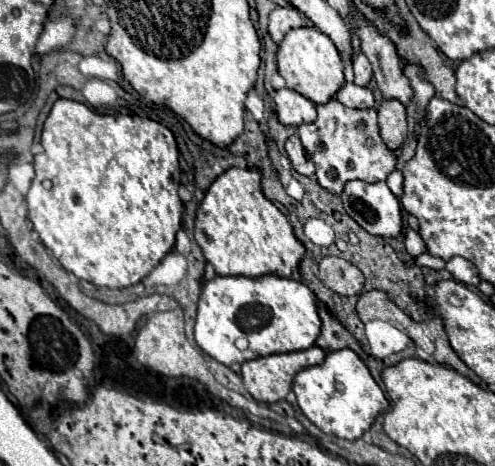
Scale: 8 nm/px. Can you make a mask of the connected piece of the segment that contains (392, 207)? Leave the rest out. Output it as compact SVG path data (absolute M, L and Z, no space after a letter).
M352 180L344 186L342 204L346 214L368 234L398 238L402 234L402 208L386 182L366 184Z

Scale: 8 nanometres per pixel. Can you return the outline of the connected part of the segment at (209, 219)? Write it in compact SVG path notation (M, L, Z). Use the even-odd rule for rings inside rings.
M228 168L222 176L218 176L208 188L202 204L196 212L194 238L202 248L206 260L214 266L218 276L262 276L262 274L278 274L290 276L292 268L298 266L304 256L304 246L296 238L294 228L286 214L282 214L264 194L262 194L262 172L258 168Z

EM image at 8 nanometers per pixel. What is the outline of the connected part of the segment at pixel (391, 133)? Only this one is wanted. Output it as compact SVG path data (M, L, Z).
M396 98L382 100L378 104L378 118L380 118L380 136L384 138L388 148L398 154L408 132L404 104Z

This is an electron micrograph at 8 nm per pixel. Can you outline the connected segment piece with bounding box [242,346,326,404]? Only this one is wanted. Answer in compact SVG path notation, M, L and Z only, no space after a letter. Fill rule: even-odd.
M312 346L308 350L298 350L298 352L256 358L256 360L242 364L242 380L246 384L246 390L254 396L254 400L274 404L274 402L280 402L286 398L286 394L292 390L292 380L300 370L310 368L310 366L318 366L320 362L324 362L324 358L326 358L326 352L320 350L320 346Z

